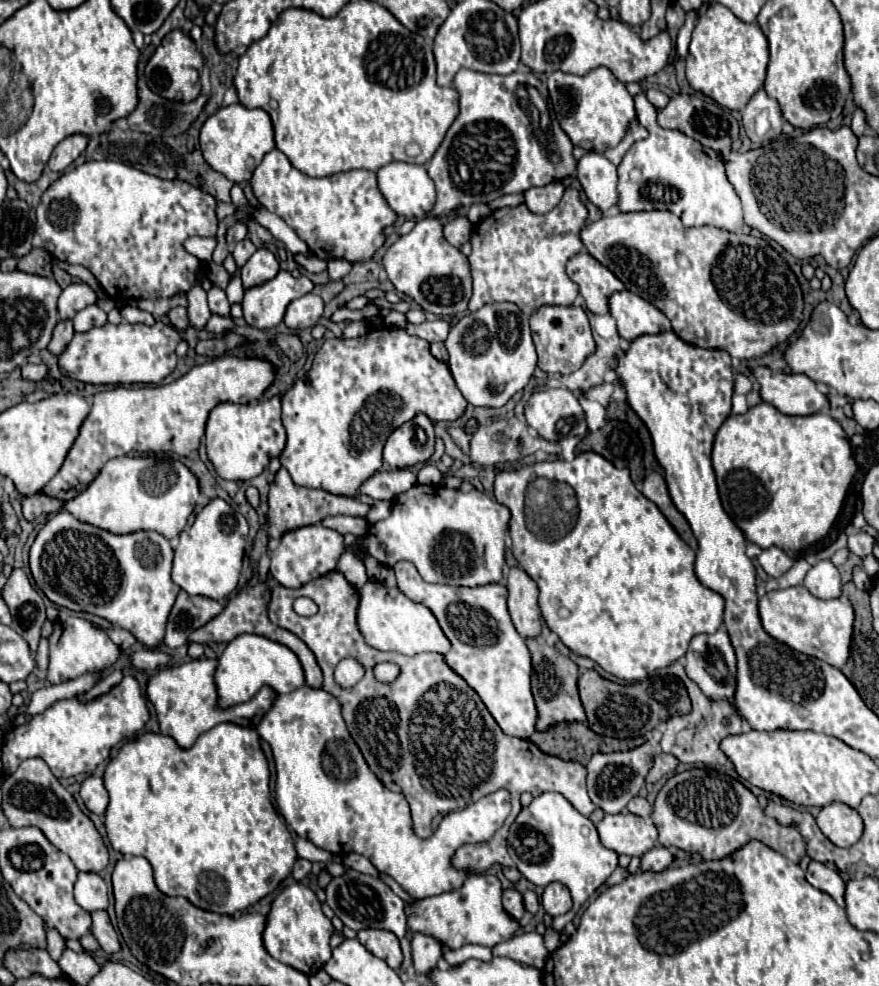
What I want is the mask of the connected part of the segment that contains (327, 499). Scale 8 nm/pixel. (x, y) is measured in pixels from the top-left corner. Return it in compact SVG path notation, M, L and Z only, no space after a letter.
M280 468L270 484L270 494L268 494L268 536L272 538L280 538L286 530L294 530L300 526L308 526L308 524L316 524L320 520L324 520L326 516L336 516L336 514L348 514L348 516L360 516L364 518L366 512L370 510L370 506L362 504L358 498L350 498L350 496L338 496L338 494L330 494L326 490L312 490L312 488L304 488L292 482L290 474Z

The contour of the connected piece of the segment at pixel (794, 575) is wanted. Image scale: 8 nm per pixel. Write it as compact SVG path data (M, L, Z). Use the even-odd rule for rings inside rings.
M800 558L800 560L796 560L796 564L786 574L782 574L780 578L770 578L766 582L766 590L780 590L780 588L798 586L798 584L802 584L802 580L804 580L804 576L806 576L806 572L810 568L812 568L810 562L804 560L804 558Z

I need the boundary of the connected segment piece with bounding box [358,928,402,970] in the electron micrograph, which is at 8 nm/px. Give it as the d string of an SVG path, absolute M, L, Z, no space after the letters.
M360 930L358 940L378 958L386 960L386 964L394 970L400 968L402 964L402 952L400 952L400 942L392 932L386 930Z

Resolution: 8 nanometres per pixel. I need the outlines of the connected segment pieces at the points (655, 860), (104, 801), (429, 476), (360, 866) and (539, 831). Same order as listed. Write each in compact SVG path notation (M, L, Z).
M654 846L650 852L646 852L642 856L642 866L640 870L652 870L652 872L660 872L666 870L672 862L676 860L676 856L664 848L664 846Z
M90 776L82 782L82 788L80 788L80 796L82 796L82 802L86 804L86 808L98 816L104 816L106 814L106 808L108 808L108 792L102 784L102 778L98 776Z
M424 464L418 472L418 484L440 484L442 472L434 464Z
M346 854L344 858L342 858L342 862L348 866L348 868L352 868L352 870L356 870L356 872L362 872L362 874L368 874L368 876L374 876L374 878L378 878L378 870L372 866L372 862L368 860L368 858L364 858L364 856L360 856L360 854Z
M544 792L534 798L530 806L522 808L508 834L508 852L520 874L532 884L560 882L572 894L570 912L553 919L552 927L562 931L571 922L580 906L606 882L606 878L618 868L618 854L608 850L596 832L596 826L580 814L562 794Z

